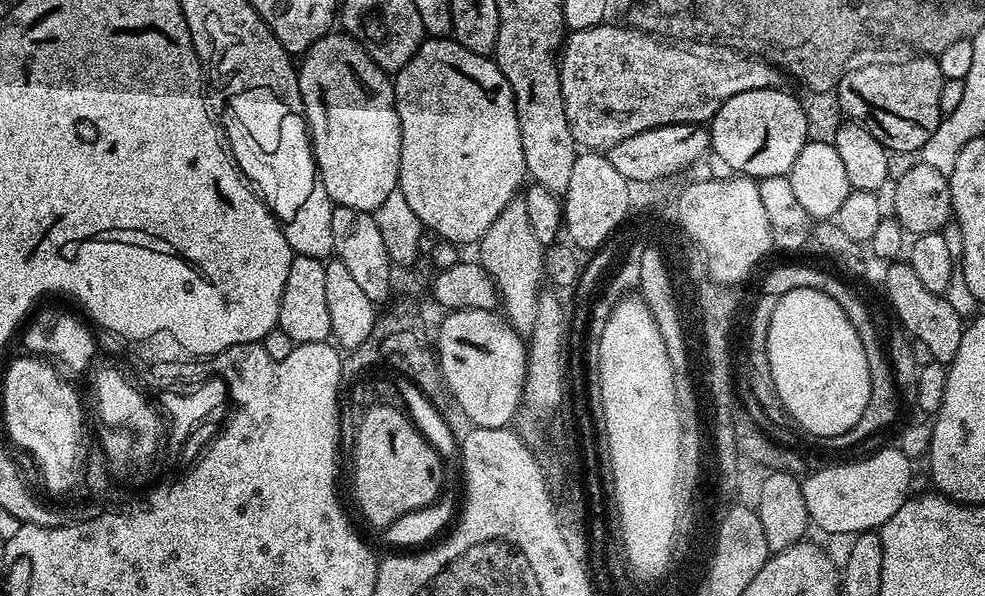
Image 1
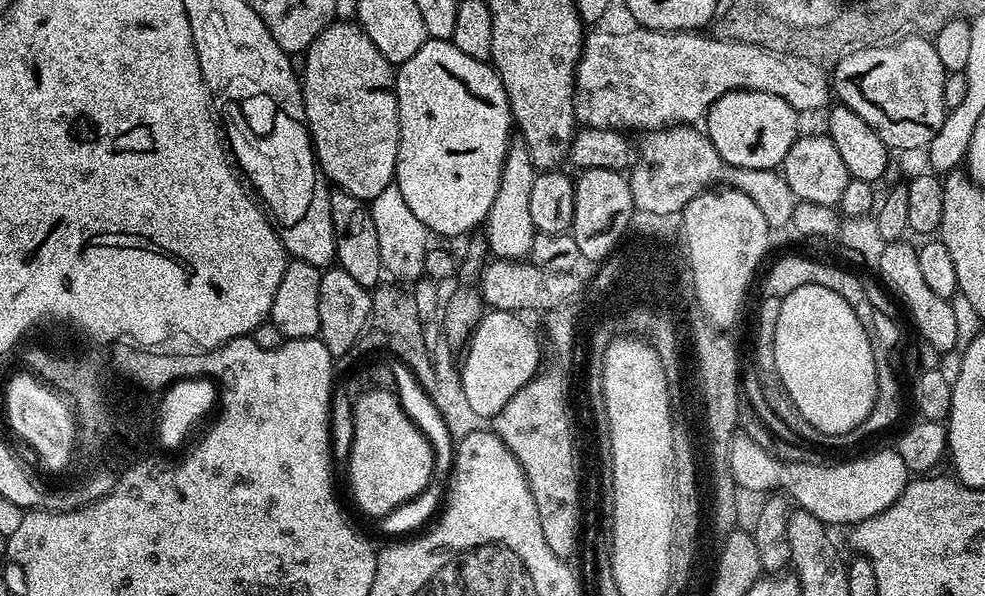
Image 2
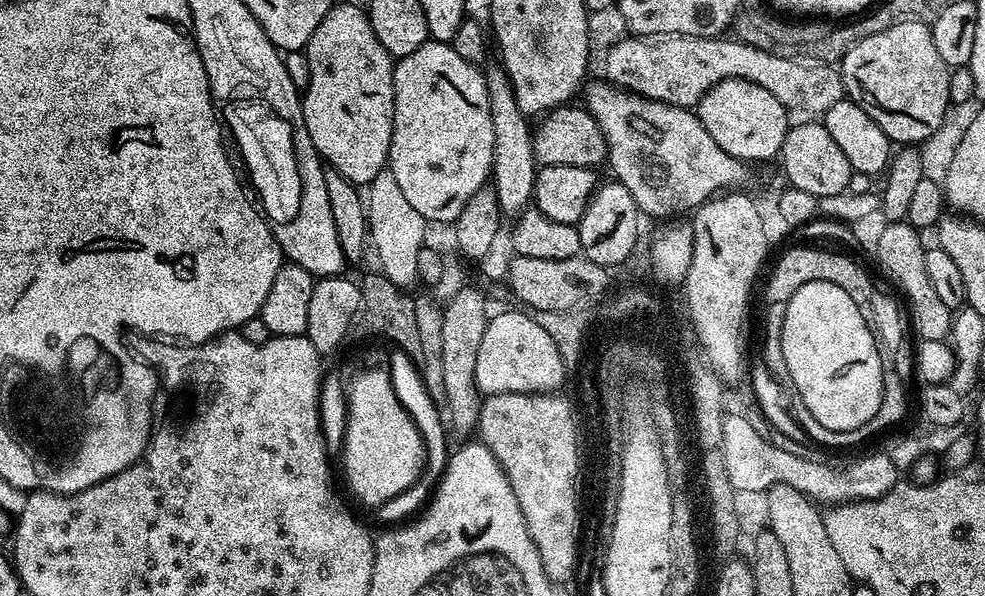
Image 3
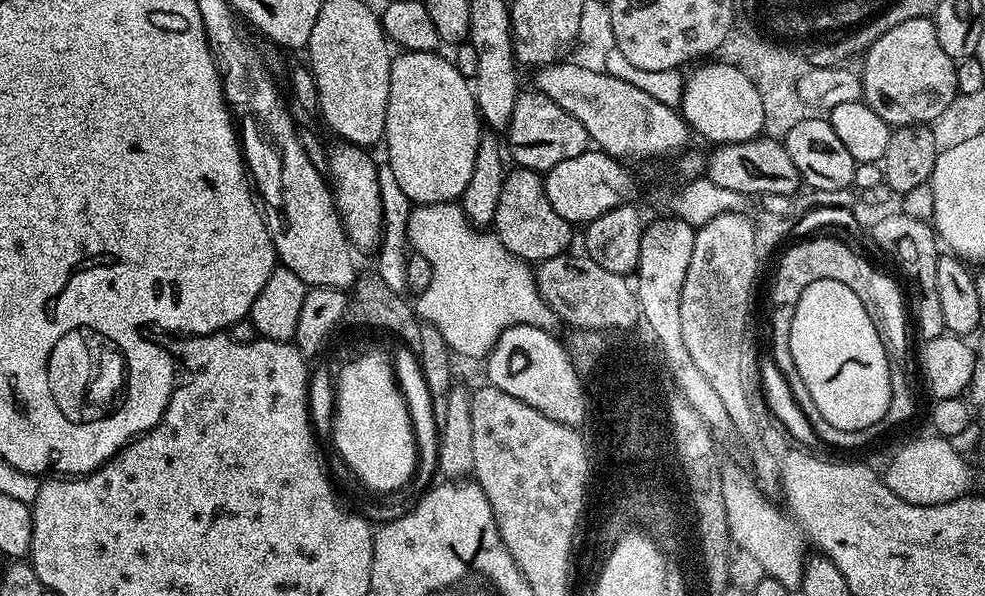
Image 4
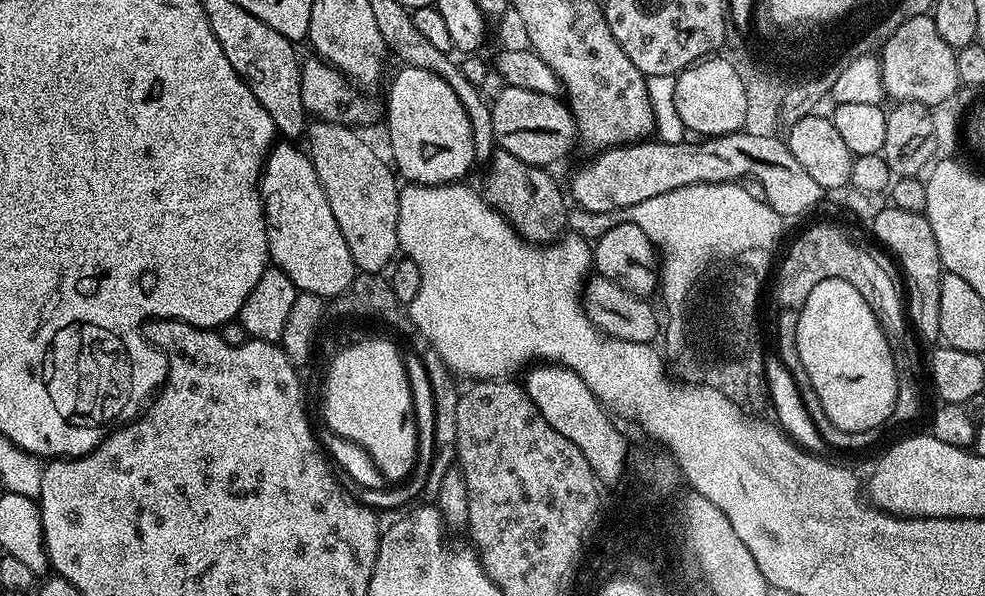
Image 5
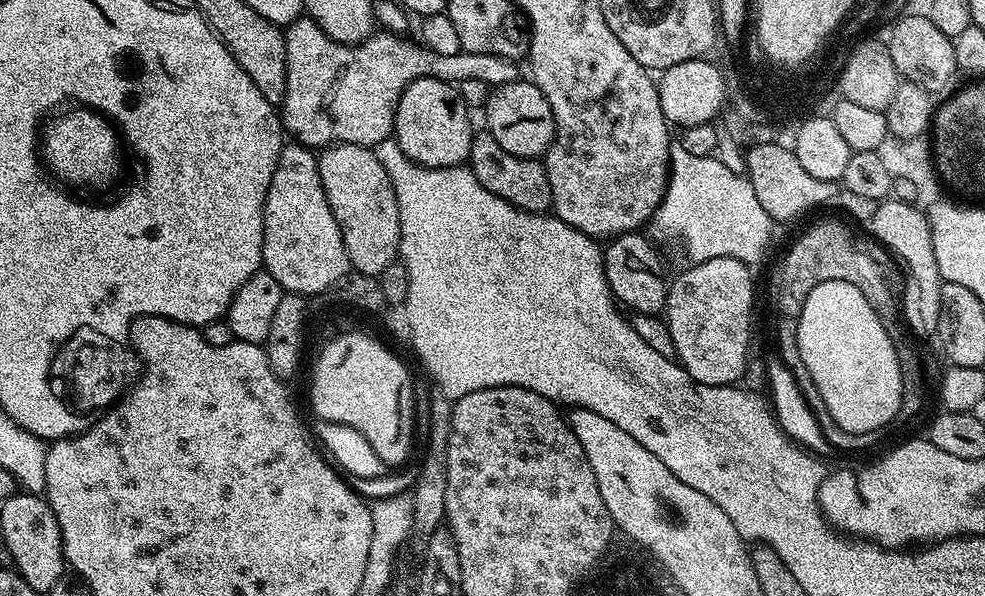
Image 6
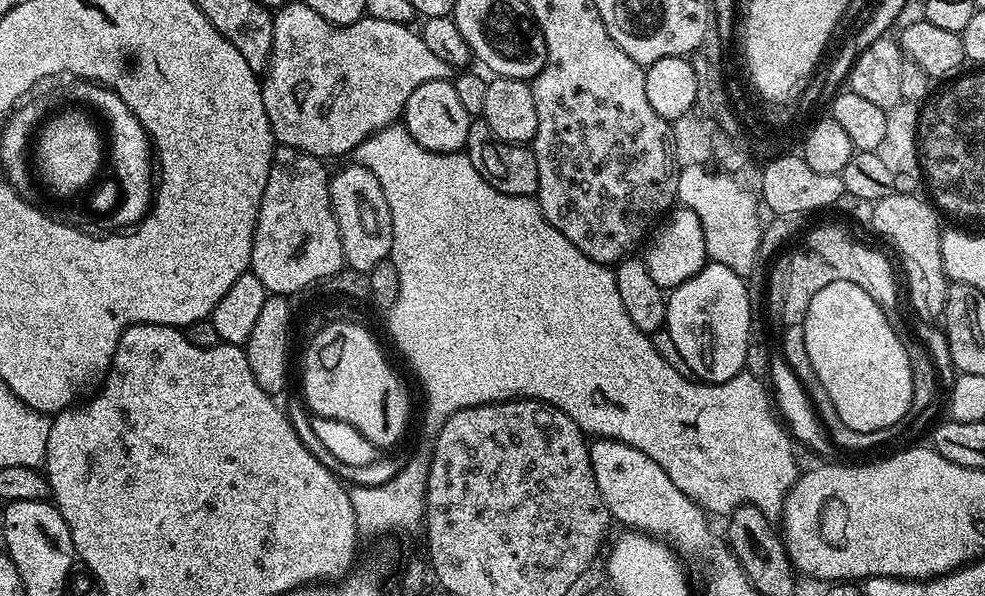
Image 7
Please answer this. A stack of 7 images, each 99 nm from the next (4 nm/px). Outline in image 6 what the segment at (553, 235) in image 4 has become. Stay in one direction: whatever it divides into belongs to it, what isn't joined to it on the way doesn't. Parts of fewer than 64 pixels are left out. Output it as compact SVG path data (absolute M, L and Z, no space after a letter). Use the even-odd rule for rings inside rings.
M480 130L473 135L467 163L472 173L478 178L478 182L482 182L482 186L490 190L490 194L510 202L515 208L520 208L524 212L541 214L551 209L550 182L546 178L543 163L536 158L506 154L506 150L502 150L502 146L494 142L494 138L488 131Z

